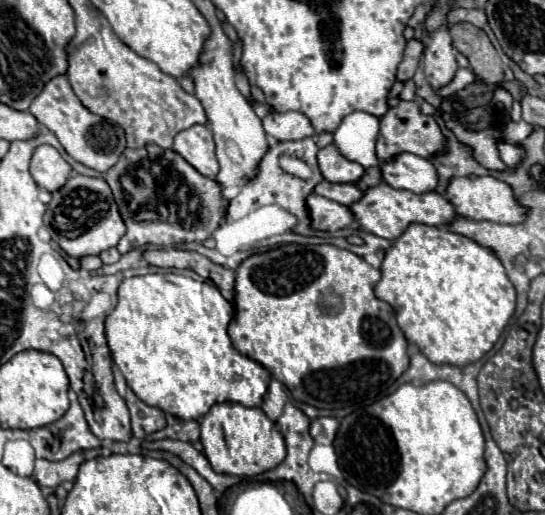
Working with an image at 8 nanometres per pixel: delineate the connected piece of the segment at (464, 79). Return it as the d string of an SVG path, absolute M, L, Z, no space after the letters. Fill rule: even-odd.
M458 69L456 77L452 79L452 83L450 83L450 85L446 85L446 87L442 87L442 89L438 89L438 93L440 93L442 97L450 97L450 95L458 93L462 87L466 87L466 85L474 83L476 79L478 79L478 77L476 77L470 69Z

